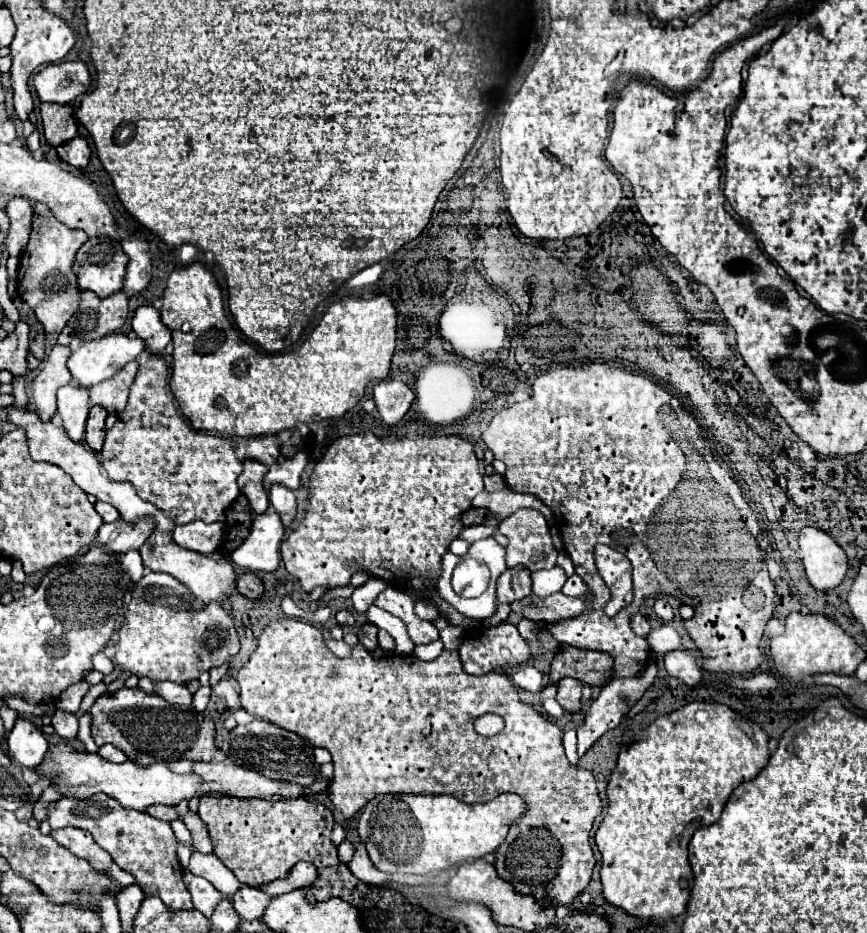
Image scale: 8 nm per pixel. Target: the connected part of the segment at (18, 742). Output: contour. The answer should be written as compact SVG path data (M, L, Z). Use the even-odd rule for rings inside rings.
M17 717L11 733L7 735L7 745L13 753L13 763L21 769L35 769L49 747L41 729L25 717Z

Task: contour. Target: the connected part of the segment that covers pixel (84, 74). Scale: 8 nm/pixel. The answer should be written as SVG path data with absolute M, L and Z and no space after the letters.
M83 61L47 65L33 79L37 97L51 103L71 103L91 87L91 75Z

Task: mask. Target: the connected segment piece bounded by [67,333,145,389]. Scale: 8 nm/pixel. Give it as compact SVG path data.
M111 333L97 341L83 343L67 361L73 375L73 383L79 387L93 387L103 379L115 375L123 365L135 361L145 351L145 343L139 337L123 333Z

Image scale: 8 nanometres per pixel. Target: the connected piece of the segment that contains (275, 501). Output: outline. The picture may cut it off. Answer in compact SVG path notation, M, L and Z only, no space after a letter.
M273 485L269 489L269 501L271 507L281 515L285 527L291 525L295 513L297 513L297 501L295 501L295 493L283 485Z

